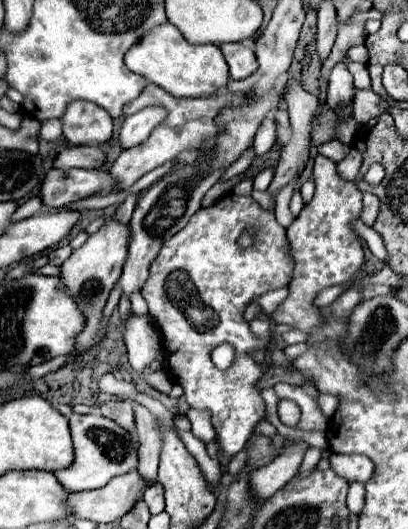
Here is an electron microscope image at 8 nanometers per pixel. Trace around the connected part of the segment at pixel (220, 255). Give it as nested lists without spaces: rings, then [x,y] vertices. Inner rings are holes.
[[[234,193],[224,195],[212,207],[200,209],[190,223],[170,237],[154,263],[150,265],[150,279],[142,289],[142,297],[148,303],[150,315],[158,323],[168,355],[168,373],[184,389],[184,397],[194,409],[208,409],[212,413],[212,423],[216,427],[216,441],[224,457],[232,457],[244,449],[254,425],[264,417],[264,399],[256,389],[258,379],[264,369],[254,361],[254,351],[268,351],[268,341],[252,335],[248,321],[244,319],[244,309],[260,295],[286,287],[292,279],[294,259],[290,257],[290,247],[286,239],[286,229],[274,219],[274,213],[260,209],[252,197],[238,197]],[[254,231],[254,243],[244,249],[238,245],[238,233]],[[230,343],[236,349],[236,357],[228,369],[218,369],[210,353],[214,347]]]

